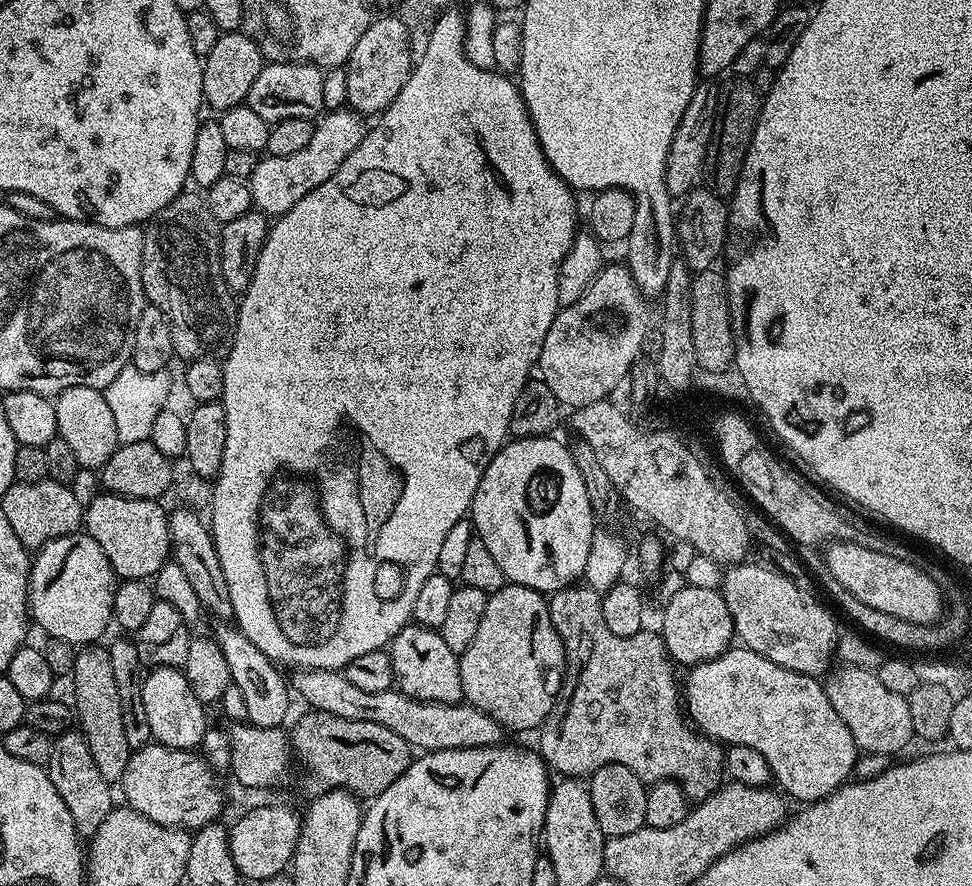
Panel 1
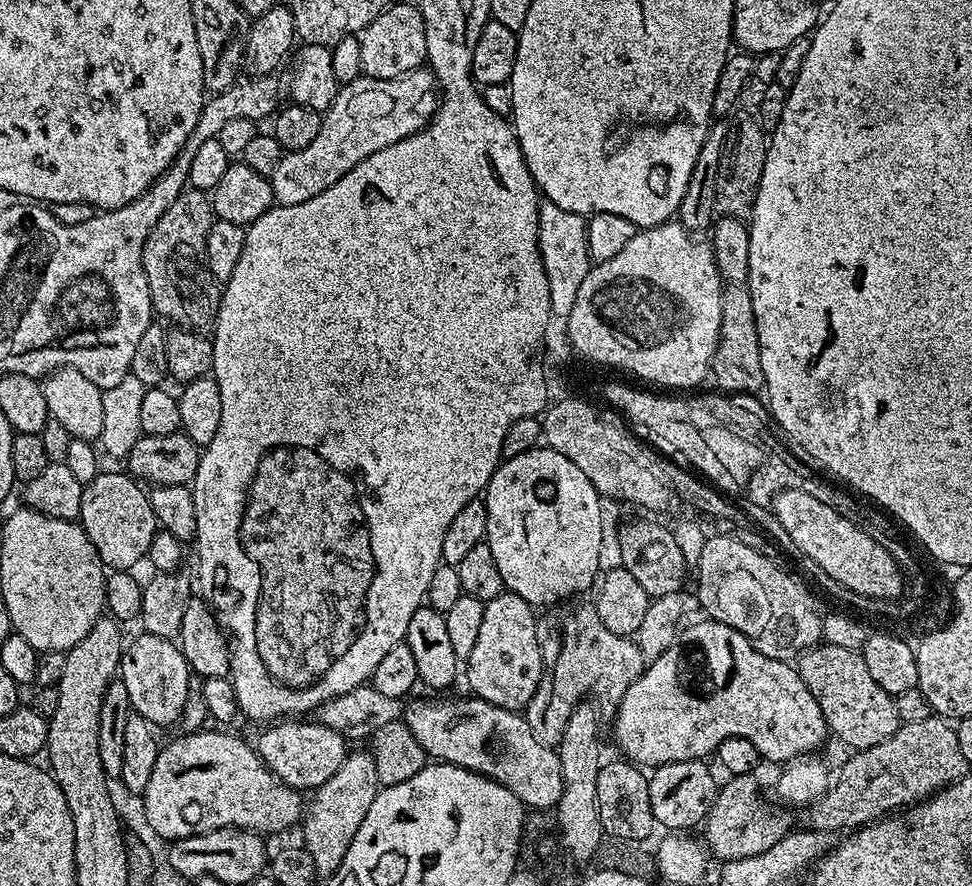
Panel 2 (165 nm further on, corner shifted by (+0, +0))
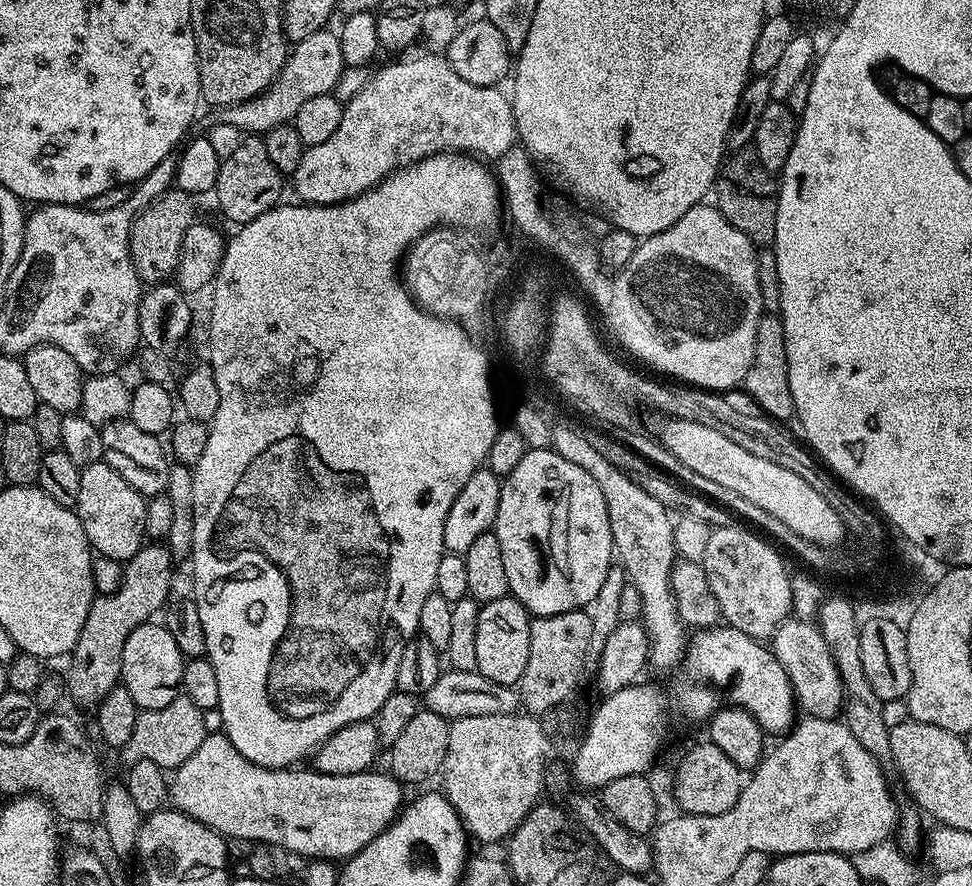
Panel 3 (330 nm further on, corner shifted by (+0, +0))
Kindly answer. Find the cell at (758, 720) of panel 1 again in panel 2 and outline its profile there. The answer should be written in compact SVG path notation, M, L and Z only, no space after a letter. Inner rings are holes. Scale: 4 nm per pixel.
M701 618L697 624L689 623L681 631L675 644L666 649L661 656L655 657L645 667L644 672L626 690L626 694L621 698L616 712L616 740L620 743L620 748L625 757L637 766L643 766L648 770L655 770L662 764L670 762L682 762L683 760L704 760L708 755L715 753L726 738L746 738L746 742L751 742L758 749L758 754L765 761L773 760L777 766L785 762L791 762L807 757L815 748L820 748L824 744L824 739L829 739L830 733L826 718L822 718L822 710L818 710L818 702L814 702L814 694L806 690L806 682L802 682L799 671L791 663L785 661L771 660L765 654L760 654L736 629L723 625L722 622L709 618Z

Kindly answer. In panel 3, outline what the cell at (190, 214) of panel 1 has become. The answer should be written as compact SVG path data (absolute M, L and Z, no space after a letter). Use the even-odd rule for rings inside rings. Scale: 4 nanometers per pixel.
M175 186L168 189L166 194L162 194L148 208L143 208L136 215L136 220L130 230L130 258L134 262L134 270L139 274L141 281L145 285L151 286L167 281L175 273L178 262L180 261L180 247L186 238L186 230L194 223L192 216L196 212L193 197L190 197Z

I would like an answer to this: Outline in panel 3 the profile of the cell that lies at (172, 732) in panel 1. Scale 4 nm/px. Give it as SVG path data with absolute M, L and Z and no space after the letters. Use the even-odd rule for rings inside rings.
M163 623L140 624L134 634L126 638L126 646L122 650L122 687L130 690L130 698L134 698L137 709L161 708L174 702L181 691L185 663L185 656L178 650L178 642L170 638L170 630L166 630Z

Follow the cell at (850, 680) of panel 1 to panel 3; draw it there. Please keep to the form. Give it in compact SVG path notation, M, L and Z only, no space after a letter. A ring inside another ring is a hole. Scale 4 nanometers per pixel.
M788 618L770 637L770 647L782 670L786 670L790 678L799 711L823 720L837 719L844 706L844 687L838 666L830 654L830 646L826 646L826 638L822 638L819 627L807 620Z

